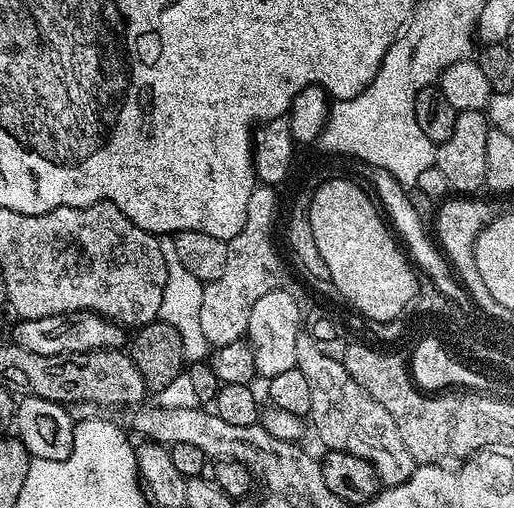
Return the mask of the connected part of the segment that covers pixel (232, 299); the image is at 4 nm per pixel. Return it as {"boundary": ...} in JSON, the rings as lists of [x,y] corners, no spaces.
{"boundary":[[[255,186],[252,190],[252,198],[248,198],[248,214],[244,218],[244,226],[240,234],[236,234],[228,241],[228,263],[224,265],[224,274],[220,278],[209,281],[204,287],[204,306],[196,317],[196,324],[202,331],[204,339],[214,348],[223,348],[225,344],[231,344],[243,339],[248,330],[248,318],[252,314],[252,306],[264,298],[264,294],[275,291],[282,280],[282,260],[274,249],[274,219],[278,216],[278,196],[273,187]]]}

